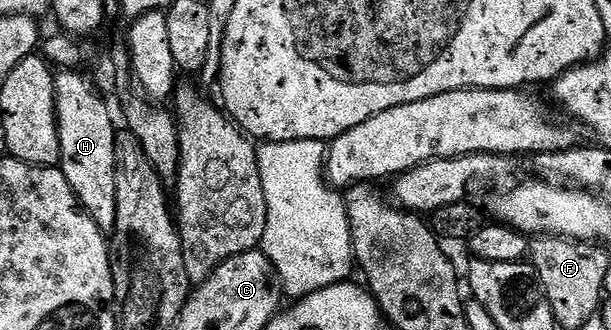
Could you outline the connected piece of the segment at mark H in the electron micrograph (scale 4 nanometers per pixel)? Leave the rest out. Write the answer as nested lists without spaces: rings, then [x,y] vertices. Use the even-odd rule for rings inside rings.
[[[60,71],[56,73],[56,82],[54,83],[54,95],[56,96],[56,122],[58,123],[58,141],[60,143],[60,164],[59,169],[66,175],[66,183],[70,183],[70,187],[74,191],[74,195],[83,205],[84,210],[90,215],[90,219],[94,219],[94,223],[98,223],[98,227],[105,235],[111,234],[116,228],[116,212],[118,211],[118,195],[116,194],[116,138],[118,136],[118,126],[112,122],[112,113],[108,110],[108,105],[104,102],[102,94],[96,90],[96,85],[88,77],[83,77],[80,71]]]

